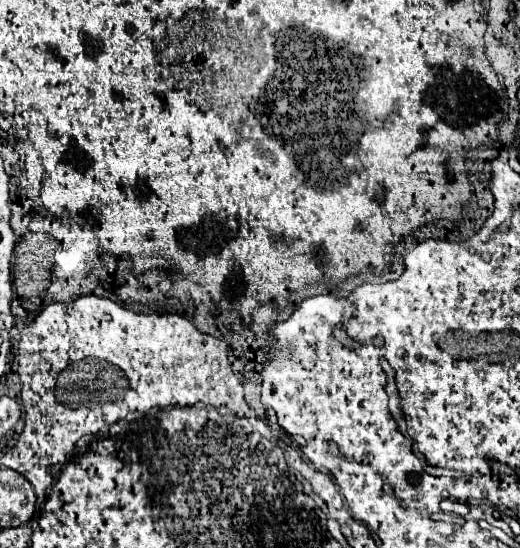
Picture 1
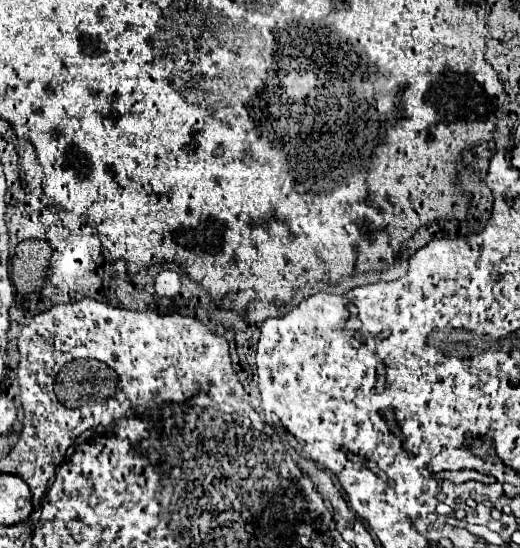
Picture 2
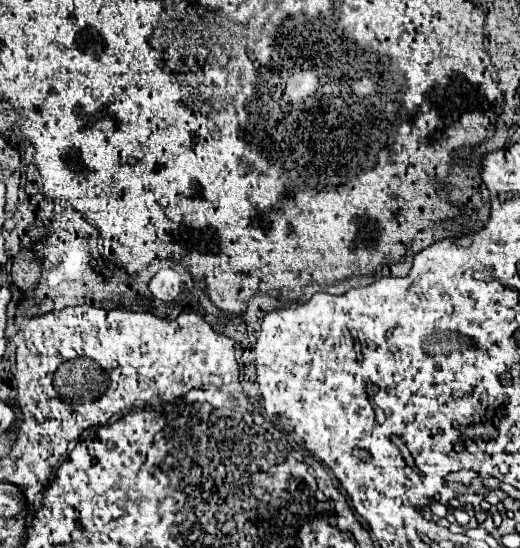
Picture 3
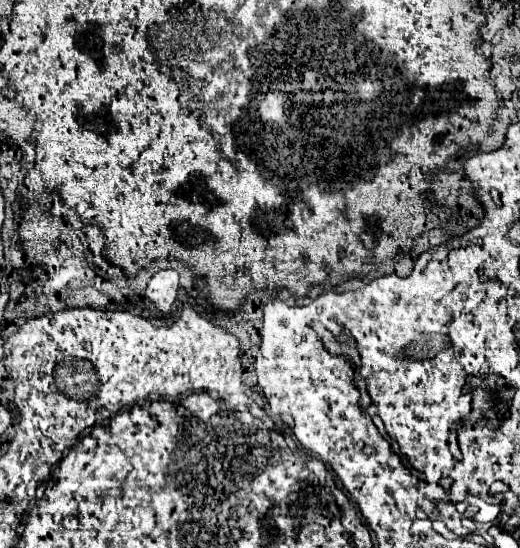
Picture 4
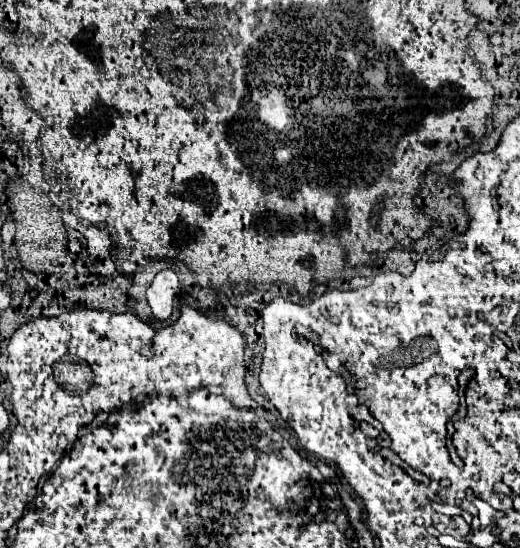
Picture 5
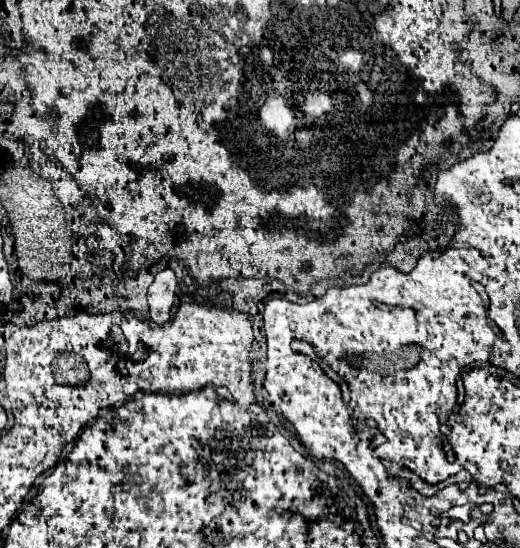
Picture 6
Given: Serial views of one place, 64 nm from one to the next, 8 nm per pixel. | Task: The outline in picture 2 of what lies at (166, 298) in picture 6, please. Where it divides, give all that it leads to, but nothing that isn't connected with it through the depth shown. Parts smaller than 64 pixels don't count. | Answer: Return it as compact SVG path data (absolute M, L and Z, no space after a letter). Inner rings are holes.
M162 270L154 280L154 290L158 296L176 296L180 290L180 276L174 270Z

